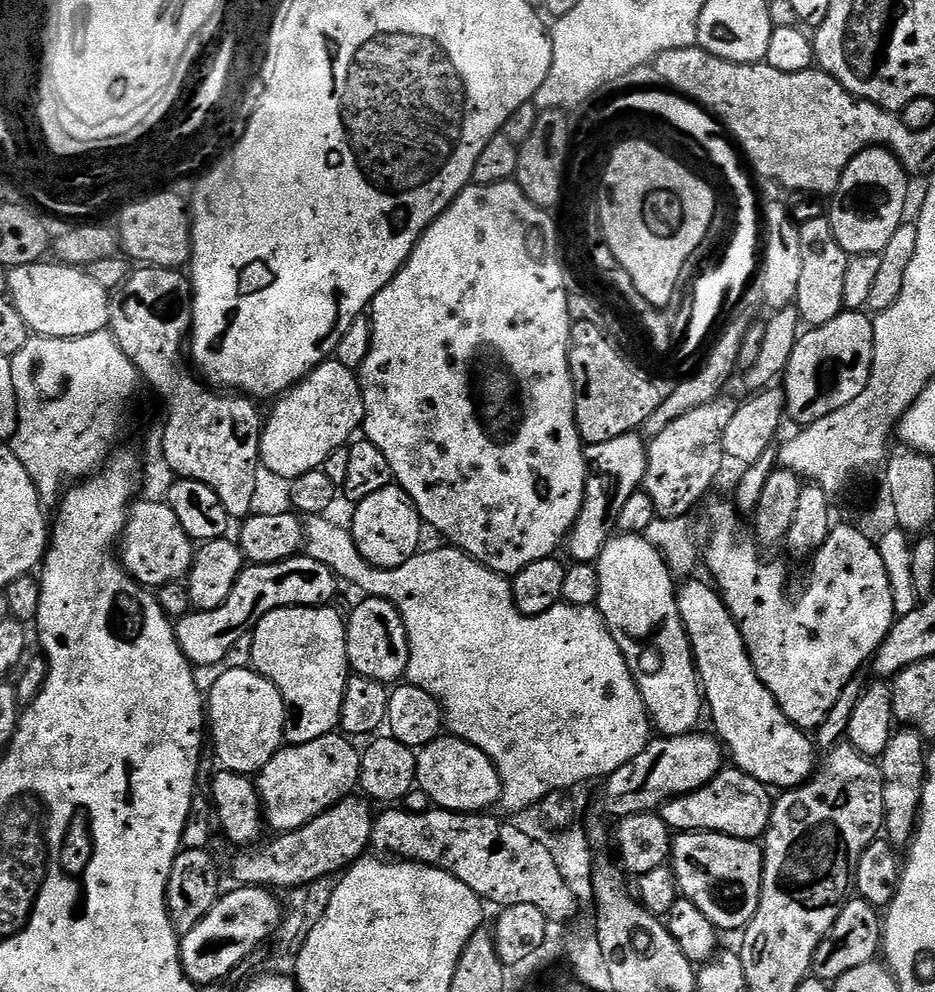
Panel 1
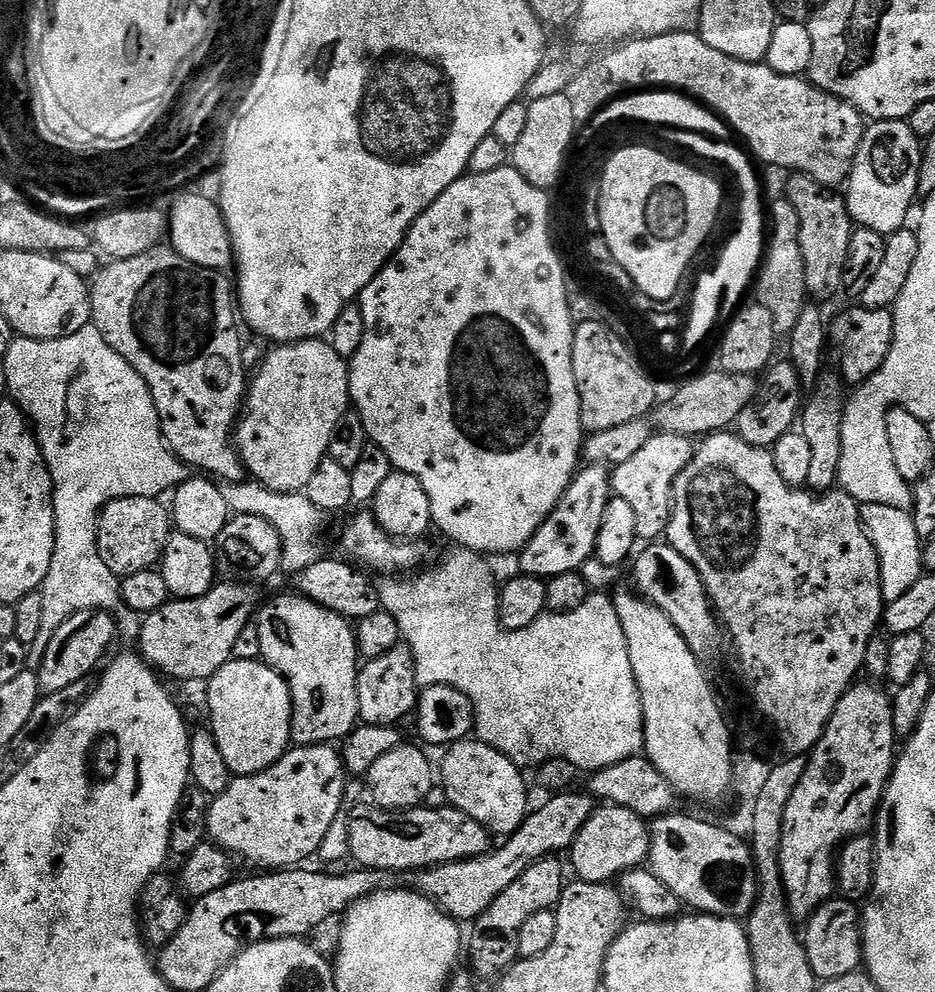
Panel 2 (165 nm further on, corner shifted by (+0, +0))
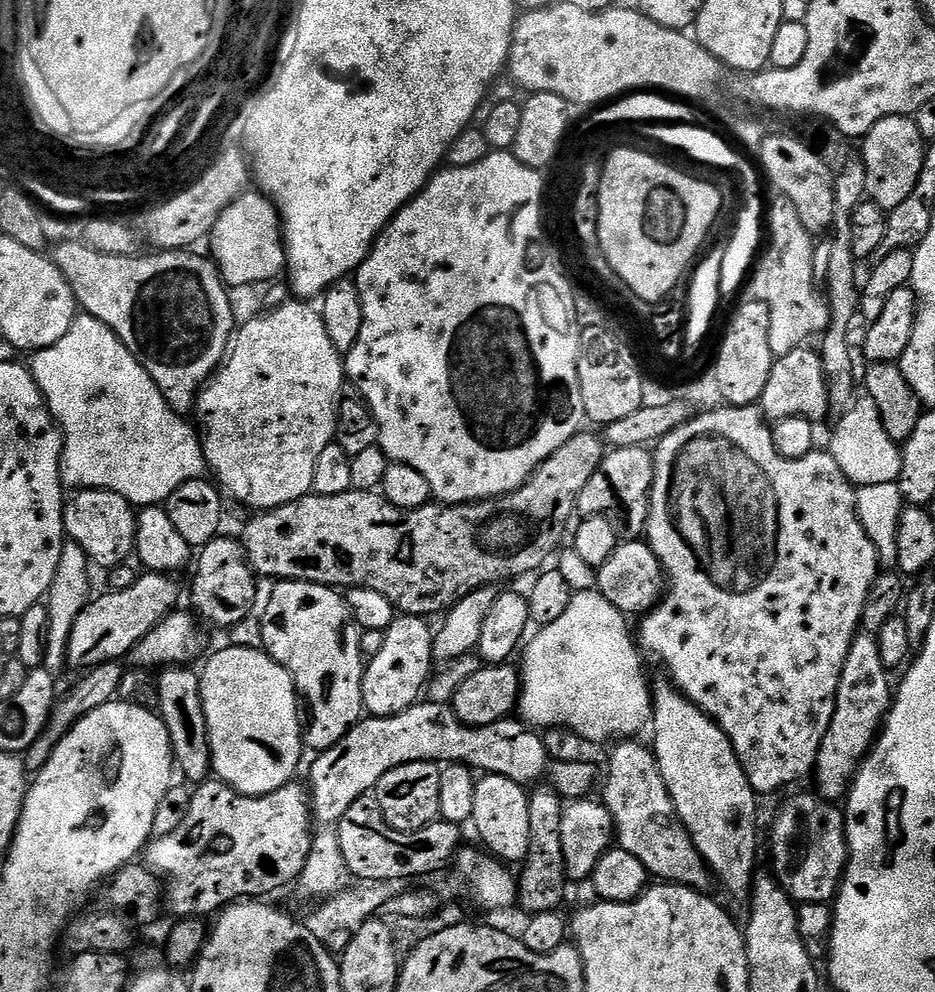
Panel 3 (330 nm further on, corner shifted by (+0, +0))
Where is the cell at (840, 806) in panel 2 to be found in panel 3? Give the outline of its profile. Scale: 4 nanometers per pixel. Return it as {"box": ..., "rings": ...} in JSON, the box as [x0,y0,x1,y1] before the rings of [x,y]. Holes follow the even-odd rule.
{"box":[814,634,894,802],"rings":[[[857,634],[852,640],[850,654],[846,654],[846,666],[842,666],[842,678],[838,682],[836,691],[836,705],[834,706],[834,718],[830,718],[830,726],[822,738],[822,746],[818,750],[814,777],[819,795],[829,802],[836,802],[847,797],[848,790],[852,786],[852,779],[856,776],[861,760],[864,759],[882,721],[888,715],[894,699],[894,684],[888,681],[889,669],[884,667],[882,654],[880,653],[880,641],[872,634]]]}

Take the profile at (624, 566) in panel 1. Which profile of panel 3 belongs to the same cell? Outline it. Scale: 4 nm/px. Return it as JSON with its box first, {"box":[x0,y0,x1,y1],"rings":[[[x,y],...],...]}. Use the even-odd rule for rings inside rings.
{"box":[650,680,758,896],"rings":[[[665,680],[654,684],[650,732],[656,735],[654,751],[666,790],[672,795],[676,813],[692,835],[694,846],[718,882],[732,896],[743,892],[745,895],[752,888],[757,871],[758,793],[750,786],[728,735],[693,700]]]}

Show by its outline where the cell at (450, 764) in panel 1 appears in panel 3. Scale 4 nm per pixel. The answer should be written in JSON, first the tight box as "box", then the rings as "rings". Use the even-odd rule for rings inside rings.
{"box":[471,774,530,862],"rings":[[[484,774],[475,781],[473,814],[471,823],[476,823],[476,832],[484,839],[483,847],[501,861],[523,862],[530,850],[530,806],[529,793],[525,785],[514,782],[508,776]]]}

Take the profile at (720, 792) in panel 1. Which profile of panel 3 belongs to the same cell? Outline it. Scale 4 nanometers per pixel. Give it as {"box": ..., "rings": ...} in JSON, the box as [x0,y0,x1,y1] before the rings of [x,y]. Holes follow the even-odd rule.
{"box":[310,702,598,826],"rings":[[[417,702],[404,712],[396,716],[372,716],[361,719],[354,725],[338,743],[323,749],[320,756],[312,764],[312,784],[310,783],[310,799],[312,801],[312,815],[315,823],[320,826],[336,826],[346,814],[346,810],[354,801],[365,794],[371,793],[376,783],[390,770],[394,770],[403,764],[418,762],[419,760],[431,760],[433,762],[457,762],[468,765],[472,770],[478,770],[484,774],[494,776],[508,776],[514,782],[528,786],[533,782],[545,779],[544,767],[547,765],[548,776],[553,788],[560,793],[565,801],[571,802],[589,795],[592,787],[598,784],[598,768],[592,764],[584,764],[583,759],[566,761],[564,763],[550,763],[547,751],[544,748],[544,738],[539,731],[533,730],[523,719],[505,718],[498,722],[490,722],[490,726],[478,726],[471,728],[463,724],[447,703],[424,704]]]}

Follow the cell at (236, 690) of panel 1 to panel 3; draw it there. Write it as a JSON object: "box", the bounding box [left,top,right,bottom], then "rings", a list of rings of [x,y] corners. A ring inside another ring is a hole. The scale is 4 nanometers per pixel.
{"box":[199,647,306,796],"rings":[[[225,647],[221,652],[214,653],[204,672],[199,673],[201,702],[212,751],[211,771],[215,779],[224,781],[235,792],[244,796],[265,796],[293,783],[295,776],[292,775],[300,768],[300,755],[306,752],[302,739],[302,704],[292,675],[273,656],[259,647]]]}

